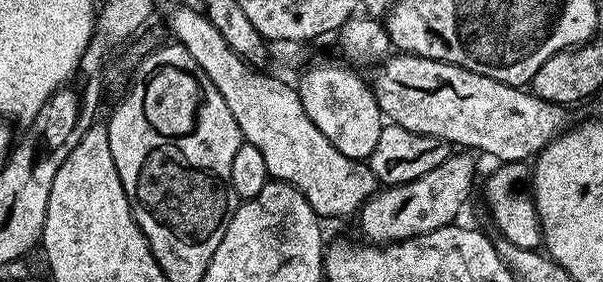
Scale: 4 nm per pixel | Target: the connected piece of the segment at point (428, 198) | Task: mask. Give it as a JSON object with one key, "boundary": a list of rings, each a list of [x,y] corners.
{"boundary":[[[468,151],[453,152],[452,154],[449,154],[447,160],[440,163],[438,167],[434,168],[434,170],[428,172],[426,175],[422,175],[410,183],[389,186],[374,193],[367,201],[364,202],[364,205],[358,214],[358,220],[360,220],[360,231],[365,236],[363,238],[371,244],[389,244],[393,241],[404,241],[406,238],[416,237],[418,234],[428,234],[432,230],[438,230],[443,226],[453,224],[459,218],[457,215],[461,211],[472,187],[472,181],[476,173],[476,161],[473,157],[475,156]]]}

